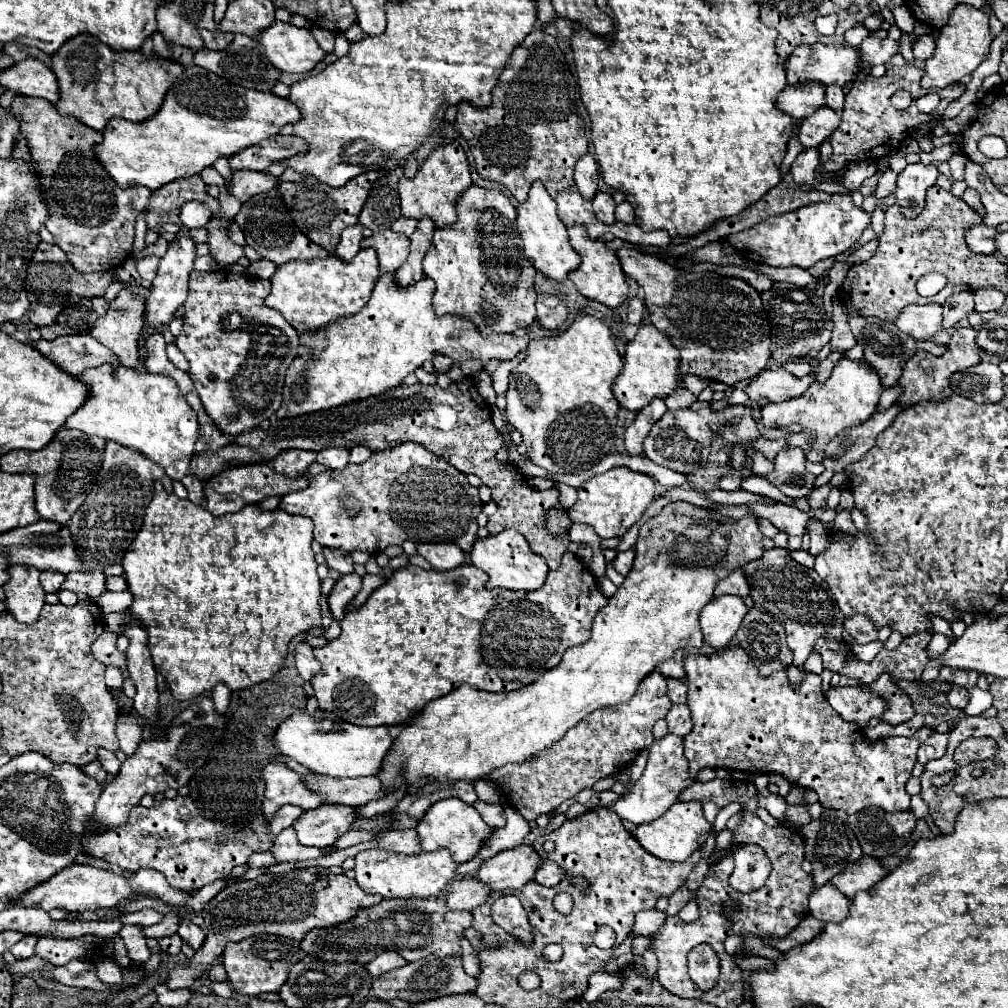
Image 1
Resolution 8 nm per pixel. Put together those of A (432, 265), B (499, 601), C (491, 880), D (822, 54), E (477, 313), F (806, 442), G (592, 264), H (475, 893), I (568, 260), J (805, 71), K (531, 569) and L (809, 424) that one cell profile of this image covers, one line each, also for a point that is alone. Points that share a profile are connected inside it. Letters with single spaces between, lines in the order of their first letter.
A E
B
C
D J
F L
G
H
I
K

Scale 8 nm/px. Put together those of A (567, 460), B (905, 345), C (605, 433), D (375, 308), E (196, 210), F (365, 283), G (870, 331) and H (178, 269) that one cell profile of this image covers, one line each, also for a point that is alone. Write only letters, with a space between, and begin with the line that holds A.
A C
B G
D
E
F
H

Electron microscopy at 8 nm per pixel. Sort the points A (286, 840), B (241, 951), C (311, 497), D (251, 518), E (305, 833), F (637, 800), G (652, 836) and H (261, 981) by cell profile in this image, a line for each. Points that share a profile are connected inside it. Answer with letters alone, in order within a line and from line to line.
A
B H
C
D
E
F
G

